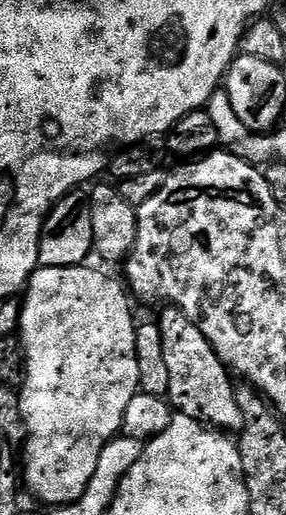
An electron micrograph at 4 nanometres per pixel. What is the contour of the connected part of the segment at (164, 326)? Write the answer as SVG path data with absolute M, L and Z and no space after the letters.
M164 306L160 310L158 323L162 336L162 351L164 351L166 367L170 377L170 386L166 397L169 405L179 415L194 418L199 424L206 424L217 430L239 429L240 411L236 405L237 385L232 384L232 380L234 381L233 373L220 361L214 346L210 346L206 334L202 334L202 330L198 330L198 326L194 322L190 322L190 318L186 318L186 314L182 309Z

